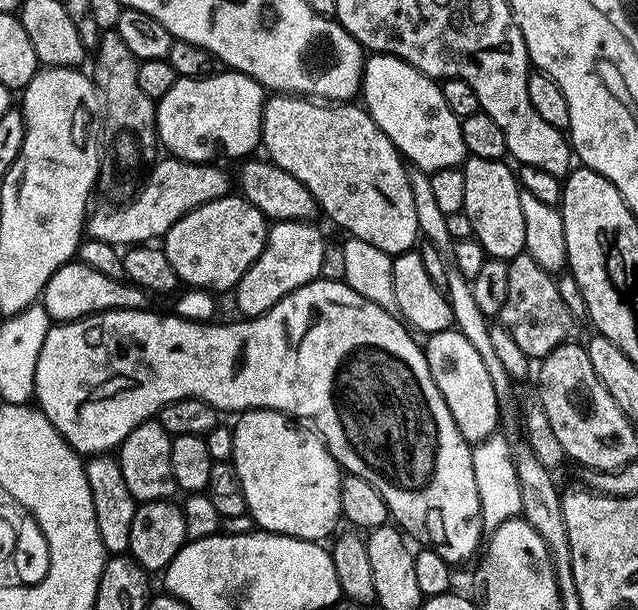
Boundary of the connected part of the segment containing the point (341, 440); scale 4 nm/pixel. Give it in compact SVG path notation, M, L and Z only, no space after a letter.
M316 279L314 283L295 289L295 293L287 293L283 301L279 301L267 313L252 317L238 318L238 323L196 323L190 319L182 319L173 313L160 315L157 311L142 309L139 311L102 311L100 315L88 315L70 323L54 322L43 341L39 352L38 365L35 367L34 391L36 406L47 417L63 438L82 457L104 455L120 448L122 441L146 419L156 416L163 405L180 399L202 399L216 407L218 412L233 411L280 411L297 421L304 421L312 427L327 449L335 457L342 472L363 477L370 485L379 489L379 497L389 510L389 518L410 540L418 539L422 548L429 548L439 555L447 564L456 565L473 554L478 554L483 543L481 526L481 510L479 509L479 489L475 489L475 469L473 468L473 452L471 444L465 440L463 433L455 425L455 417L451 417L451 409L447 409L447 401L439 393L435 381L431 377L431 369L427 365L427 357L423 347L416 343L414 332L398 316L380 308L375 301L361 297L354 289L339 279Z

